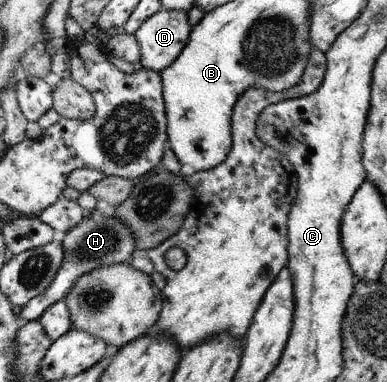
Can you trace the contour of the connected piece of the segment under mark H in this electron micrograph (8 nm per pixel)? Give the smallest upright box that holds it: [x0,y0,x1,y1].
[19,210,135,323]

